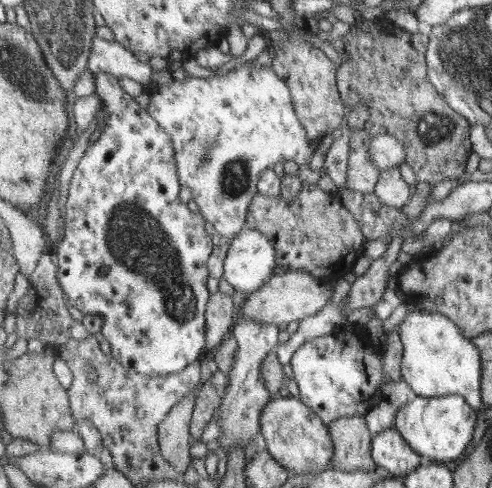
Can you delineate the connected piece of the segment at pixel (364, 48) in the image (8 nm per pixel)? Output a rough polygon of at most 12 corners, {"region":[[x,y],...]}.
{"region":[[359,23],[344,104],[406,149],[417,182],[461,177],[472,124],[428,76],[430,36]]}

